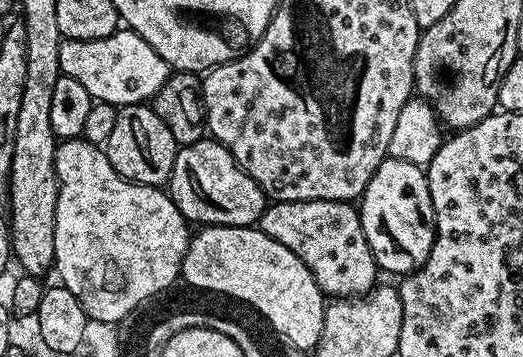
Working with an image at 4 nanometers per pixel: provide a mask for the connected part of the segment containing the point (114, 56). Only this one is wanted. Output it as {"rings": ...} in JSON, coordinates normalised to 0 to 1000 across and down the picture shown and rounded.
{"rings":[[[245,76],[226,78],[222,92],[197,109],[172,115],[119,112],[113,132],[113,188],[122,213],[143,221],[166,244],[180,283],[207,294],[266,294],[291,286],[293,269],[312,244],[327,202],[323,179],[281,109]]]}

